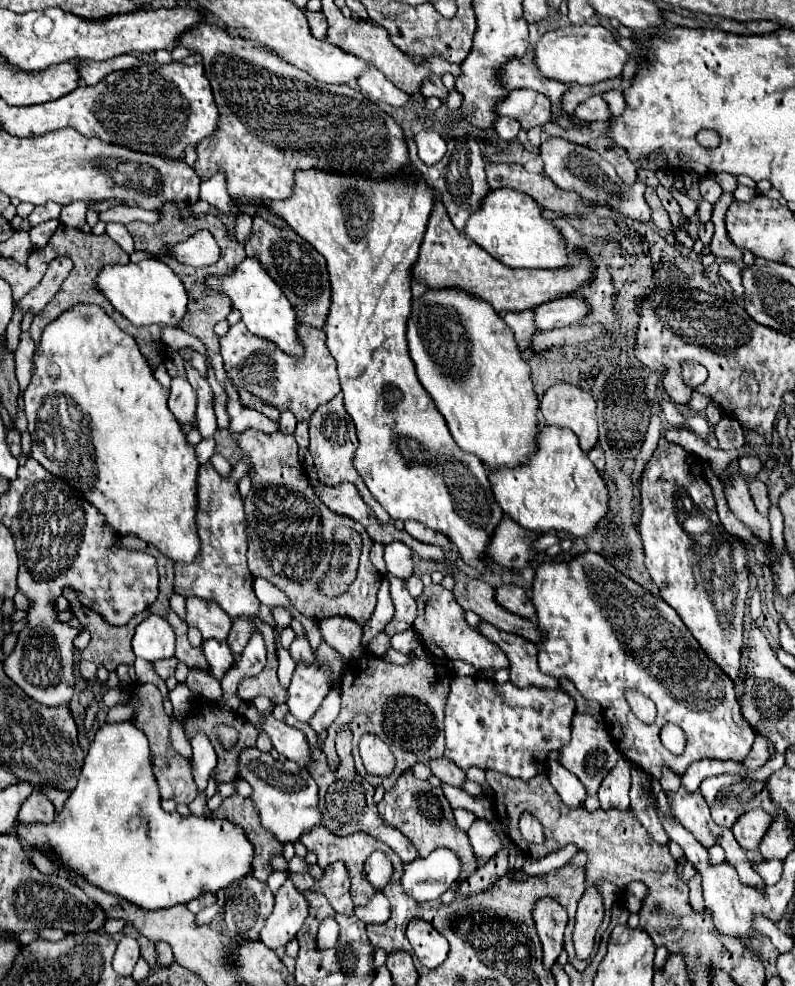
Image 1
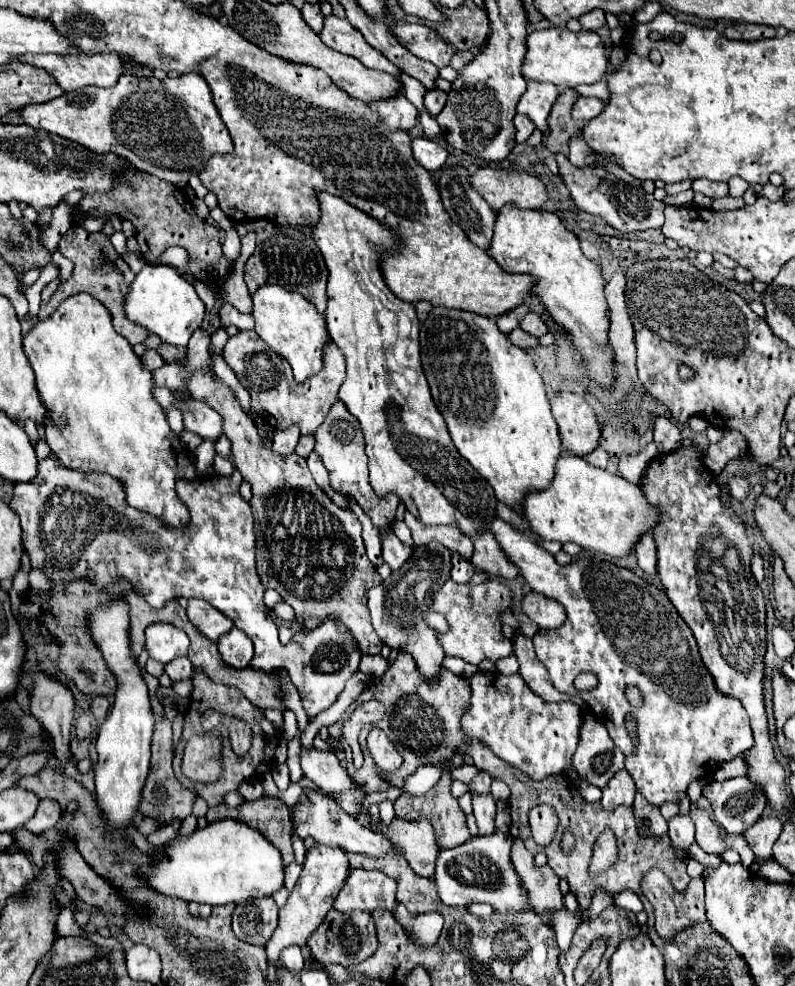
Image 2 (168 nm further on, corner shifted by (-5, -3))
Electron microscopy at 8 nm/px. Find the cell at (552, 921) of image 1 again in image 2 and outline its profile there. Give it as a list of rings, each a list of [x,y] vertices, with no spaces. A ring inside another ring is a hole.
[[[514,839],[512,863],[522,879],[526,895],[530,897],[530,907],[550,927],[550,911],[560,911],[564,907],[564,897],[558,887],[558,875],[554,875],[548,865],[536,867],[534,857],[526,851],[520,839]]]

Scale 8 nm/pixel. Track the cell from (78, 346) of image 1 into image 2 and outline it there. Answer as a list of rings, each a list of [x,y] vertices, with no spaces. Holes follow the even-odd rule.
[[[88,293],[72,295],[62,301],[46,321],[40,321],[30,329],[24,337],[24,353],[36,373],[36,389],[46,407],[44,429],[52,455],[66,465],[66,469],[106,473],[118,479],[130,507],[162,519],[170,529],[184,529],[186,523],[190,523],[190,513],[178,499],[174,483],[182,479],[182,475],[186,481],[192,481],[196,477],[194,463],[190,463],[190,453],[184,449],[180,435],[170,429],[166,411],[152,397],[152,373],[144,369],[132,345],[114,331],[110,311]]]

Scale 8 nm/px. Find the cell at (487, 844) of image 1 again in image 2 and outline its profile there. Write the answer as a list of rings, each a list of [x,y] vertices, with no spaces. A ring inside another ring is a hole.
[[[472,795],[474,803],[474,817],[478,823],[478,835],[490,835],[496,831],[494,827],[494,813],[496,813],[496,803],[490,795]]]

